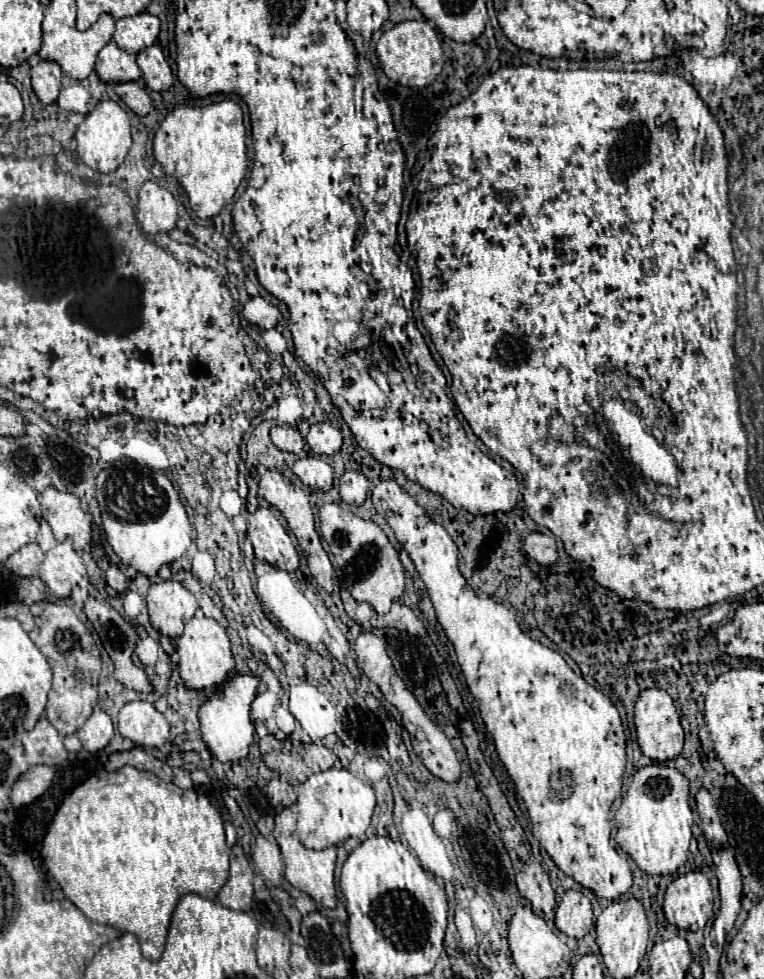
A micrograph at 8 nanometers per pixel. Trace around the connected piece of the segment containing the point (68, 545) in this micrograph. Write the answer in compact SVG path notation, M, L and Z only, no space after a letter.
M69 537L45 553L45 561L39 569L39 577L57 597L69 597L73 585L77 585L85 575L83 557L73 549L73 541Z

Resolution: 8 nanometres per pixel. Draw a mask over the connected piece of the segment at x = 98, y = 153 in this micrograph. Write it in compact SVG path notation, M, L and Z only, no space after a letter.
M111 99L99 101L97 107L77 127L75 141L77 141L77 155L87 167L99 173L113 173L123 163L131 147L131 123L125 109Z

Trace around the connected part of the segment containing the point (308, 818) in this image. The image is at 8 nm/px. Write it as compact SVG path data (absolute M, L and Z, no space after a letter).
M327 769L321 773L313 773L305 783L295 787L297 791L297 833L305 847L309 849L325 849L329 845L337 848L337 843L358 837L366 838L365 832L371 825L373 809L375 809L375 791L369 783L361 781L347 769Z

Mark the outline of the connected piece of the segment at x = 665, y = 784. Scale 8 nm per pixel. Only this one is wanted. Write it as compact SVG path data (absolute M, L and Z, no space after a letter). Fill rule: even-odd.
M653 763L639 769L623 795L623 803L615 813L615 841L617 845L629 853L629 857L637 863L637 867L649 875L673 875L679 867L685 865L691 843L691 825L693 815L689 807L689 779L683 777L675 767L667 767L663 763Z

